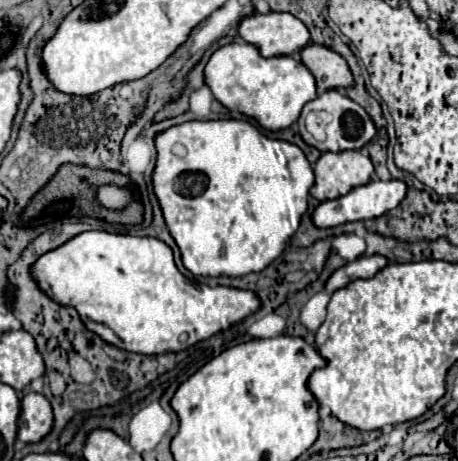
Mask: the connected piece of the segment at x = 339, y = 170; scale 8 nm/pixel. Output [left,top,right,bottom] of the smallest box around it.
[310,151,374,201]

